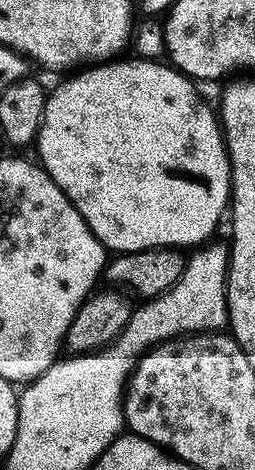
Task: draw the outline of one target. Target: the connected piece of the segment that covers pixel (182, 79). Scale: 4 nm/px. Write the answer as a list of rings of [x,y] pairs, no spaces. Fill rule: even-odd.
[[[114,60],[114,61],[112,61],[112,62],[110,62],[110,63],[108,63],[108,64],[97,64],[97,65],[94,65],[94,66],[93,66],[93,67],[92,67],[92,68],[89,68],[89,69],[86,69],[86,70],[85,70],[85,71],[84,71],[84,72],[81,72],[81,73],[78,73],[78,74],[77,74],[77,75],[76,75],[76,76],[73,76],[73,77],[77,77],[77,76],[78,76],[78,78],[73,78],[73,79],[71,79],[71,80],[70,80],[70,82],[65,82],[65,83],[63,83],[63,84],[62,84],[62,86],[61,86],[61,87],[59,87],[59,88],[58,88],[58,90],[57,90],[57,91],[55,91],[55,92],[54,92],[54,90],[53,90],[53,91],[52,91],[52,93],[50,93],[50,94],[49,94],[49,95],[48,95],[48,102],[47,102],[47,104],[46,104],[46,112],[45,112],[45,115],[44,115],[44,116],[43,116],[43,120],[42,120],[42,126],[41,126],[41,131],[39,131],[39,132],[38,132],[38,136],[37,136],[37,140],[36,140],[36,143],[35,143],[35,151],[36,151],[36,150],[37,150],[37,154],[38,154],[38,156],[37,156],[37,155],[36,155],[36,157],[37,157],[37,158],[38,158],[38,159],[39,159],[39,162],[40,162],[40,165],[41,165],[41,166],[42,166],[42,167],[43,167],[43,168],[44,168],[44,169],[45,169],[45,171],[46,171],[46,172],[48,172],[48,173],[49,173],[49,175],[50,175],[50,176],[51,176],[51,180],[55,180],[55,184],[56,184],[56,185],[57,185],[57,186],[58,186],[58,187],[59,187],[59,188],[60,188],[60,189],[61,189],[61,190],[62,190],[62,192],[63,192],[63,193],[64,193],[64,194],[65,194],[65,195],[66,195],[66,196],[67,196],[67,200],[71,200],[71,204],[75,204],[75,208],[76,208],[76,209],[77,209],[77,211],[78,211],[78,212],[79,212],[79,216],[83,216],[83,220],[87,220],[87,224],[88,224],[88,225],[89,225],[89,227],[90,227],[90,228],[91,228],[91,232],[95,232],[95,236],[96,236],[96,237],[97,237],[97,239],[99,239],[99,241],[100,241],[100,242],[101,242],[101,243],[103,243],[103,244],[104,244],[104,246],[105,246],[105,249],[106,249],[106,251],[109,251],[109,252],[116,252],[116,253],[117,253],[117,254],[118,254],[118,255],[124,255],[124,254],[133,254],[133,253],[143,253],[143,252],[144,252],[144,250],[157,250],[157,249],[167,249],[167,248],[169,248],[169,247],[174,247],[174,248],[186,248],[186,247],[185,247],[185,246],[195,246],[195,247],[193,247],[193,248],[201,248],[201,247],[204,247],[204,246],[205,246],[205,245],[206,245],[206,244],[204,244],[204,242],[205,242],[205,241],[207,241],[207,240],[208,240],[208,238],[209,238],[209,237],[211,237],[211,236],[212,236],[212,234],[213,234],[213,233],[215,233],[215,232],[216,232],[216,230],[217,230],[217,229],[219,229],[219,228],[220,228],[220,226],[221,226],[221,217],[223,217],[223,216],[224,216],[224,214],[225,214],[225,217],[226,217],[226,214],[227,214],[227,211],[228,211],[228,210],[229,210],[229,209],[230,209],[230,206],[231,206],[231,195],[232,195],[232,193],[233,193],[233,173],[232,173],[232,172],[231,172],[231,163],[230,163],[230,162],[229,162],[229,154],[228,154],[228,148],[227,148],[227,147],[226,147],[226,146],[225,146],[225,135],[224,135],[224,134],[223,134],[223,133],[222,133],[222,124],[221,124],[221,122],[220,122],[220,121],[219,121],[219,118],[218,118],[218,115],[217,115],[217,114],[216,114],[216,113],[215,113],[215,110],[214,110],[214,107],[213,107],[213,110],[212,110],[212,108],[211,108],[211,107],[209,107],[209,106],[208,106],[208,104],[207,104],[207,103],[205,103],[205,102],[204,102],[204,100],[203,100],[203,99],[201,99],[201,94],[200,94],[200,92],[199,92],[199,91],[197,91],[197,90],[200,90],[200,89],[198,89],[198,87],[197,87],[197,86],[196,86],[196,85],[195,85],[195,83],[194,83],[194,81],[193,81],[193,79],[192,79],[192,78],[186,78],[186,77],[185,77],[185,75],[184,75],[184,74],[182,74],[182,73],[181,73],[181,71],[180,71],[180,70],[178,70],[178,69],[176,69],[176,68],[174,68],[174,67],[173,67],[173,66],[172,66],[172,65],[169,65],[169,64],[164,64],[164,65],[165,65],[165,66],[160,66],[160,65],[161,65],[161,64],[162,64],[162,63],[161,63],[161,62],[160,62],[160,61],[157,61],[157,60],[136,60],[136,61],[137,61],[137,62],[125,62],[125,61],[126,61],[126,60]]]

